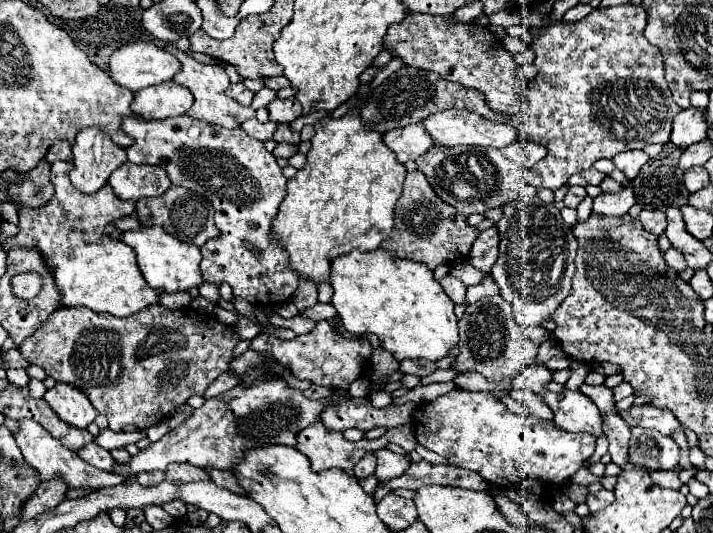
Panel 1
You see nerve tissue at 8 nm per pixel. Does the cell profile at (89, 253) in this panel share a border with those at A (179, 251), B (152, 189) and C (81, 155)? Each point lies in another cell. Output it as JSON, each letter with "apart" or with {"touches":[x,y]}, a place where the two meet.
{"A":{"touches":[139,268]},"B":{"touches":[118,196]},"C":{"touches":[78,188]}}

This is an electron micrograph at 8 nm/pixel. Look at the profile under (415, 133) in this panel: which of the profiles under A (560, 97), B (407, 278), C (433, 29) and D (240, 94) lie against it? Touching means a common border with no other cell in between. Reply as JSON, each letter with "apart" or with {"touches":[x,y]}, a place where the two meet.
{"A":"apart","B":"apart","C":"apart","D":"apart"}

